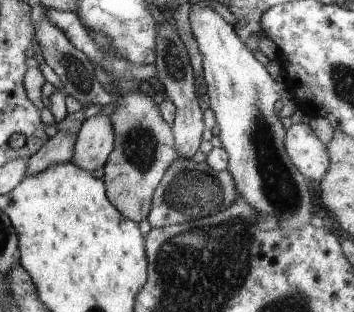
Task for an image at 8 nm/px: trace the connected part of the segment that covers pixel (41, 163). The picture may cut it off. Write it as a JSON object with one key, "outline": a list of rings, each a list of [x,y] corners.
{"outline":[[[58,131],[53,133],[53,138],[40,151],[27,159],[25,177],[43,172],[54,164],[70,162],[76,140],[76,134]]]}

